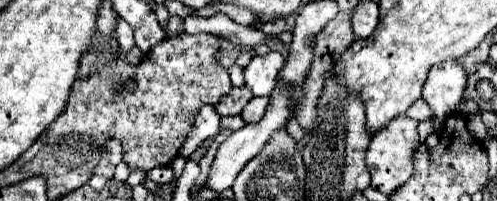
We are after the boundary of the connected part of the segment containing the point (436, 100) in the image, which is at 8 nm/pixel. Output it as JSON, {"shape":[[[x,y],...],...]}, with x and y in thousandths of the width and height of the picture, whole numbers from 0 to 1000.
{"shape":[[[891,303],[863,343],[851,423],[851,493],[879,592],[899,592],[928,502],[936,453],[940,353],[920,303]]]}

